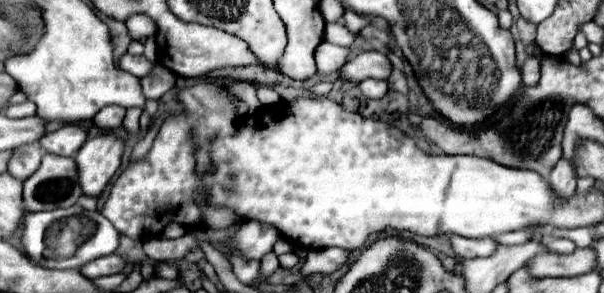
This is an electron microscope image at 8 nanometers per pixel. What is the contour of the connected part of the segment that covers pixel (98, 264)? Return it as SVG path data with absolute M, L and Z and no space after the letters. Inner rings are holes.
M107 255L107 257L99 257L87 265L83 265L79 271L85 275L85 271L121 271L125 267L125 259L121 259L119 255Z

